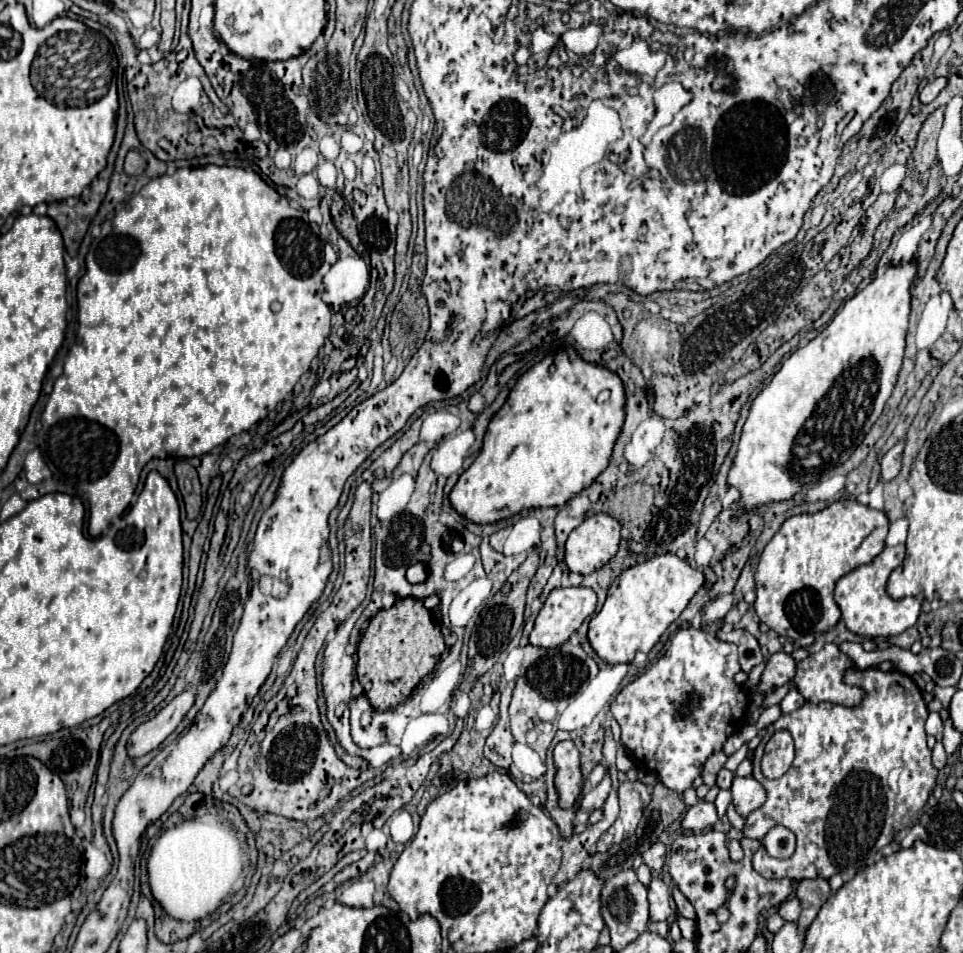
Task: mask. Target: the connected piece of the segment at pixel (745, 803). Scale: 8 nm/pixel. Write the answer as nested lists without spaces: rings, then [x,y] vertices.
[[[736,777],[730,791],[736,813],[742,817],[748,817],[752,811],[760,809],[766,799],[764,787],[754,777]]]

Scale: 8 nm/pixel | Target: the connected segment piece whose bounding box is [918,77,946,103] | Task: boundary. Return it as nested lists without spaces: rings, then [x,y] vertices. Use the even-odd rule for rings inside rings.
[[[944,77],[928,83],[928,85],[920,91],[920,95],[918,95],[920,101],[922,101],[922,103],[932,103],[932,101],[938,97],[938,93],[944,89],[944,85],[946,85],[946,79],[944,79]]]

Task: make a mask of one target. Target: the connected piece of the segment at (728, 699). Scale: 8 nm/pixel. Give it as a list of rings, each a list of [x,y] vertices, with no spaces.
[[[680,629],[672,637],[666,653],[644,675],[628,683],[610,705],[610,711],[622,729],[620,743],[632,753],[634,765],[646,773],[654,773],[668,789],[682,797],[684,791],[692,787],[694,779],[700,777],[706,759],[714,751],[720,751],[726,739],[740,731],[738,723],[744,723],[746,719],[748,695],[734,683],[738,671],[736,645],[718,641],[716,635],[702,629]]]

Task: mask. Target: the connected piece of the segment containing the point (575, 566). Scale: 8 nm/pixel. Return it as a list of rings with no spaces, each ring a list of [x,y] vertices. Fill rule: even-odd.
[[[596,513],[586,517],[586,521],[578,525],[566,541],[566,567],[580,575],[588,575],[604,567],[618,551],[622,539],[620,529],[622,525],[612,515]]]

